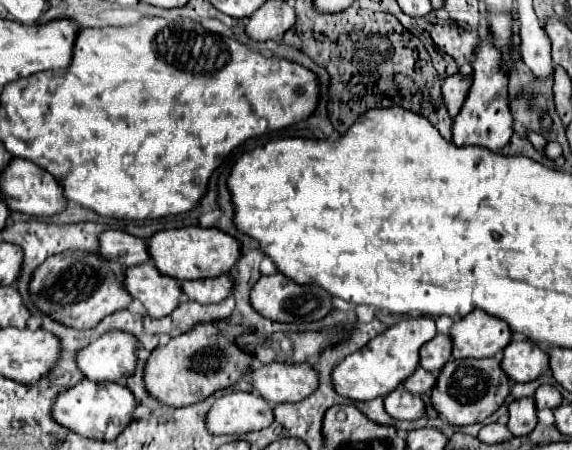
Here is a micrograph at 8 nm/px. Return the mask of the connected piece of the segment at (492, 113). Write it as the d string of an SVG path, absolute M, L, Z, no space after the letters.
M490 38L476 46L474 84L468 92L462 112L454 118L452 136L456 146L484 146L492 152L500 152L512 136L512 116L508 110L508 76L502 72L500 52L494 48Z

